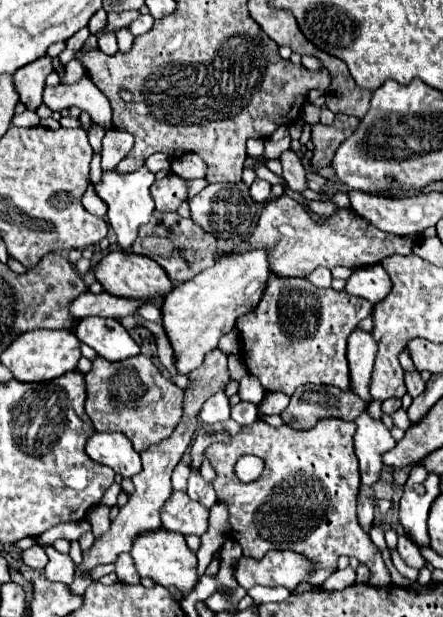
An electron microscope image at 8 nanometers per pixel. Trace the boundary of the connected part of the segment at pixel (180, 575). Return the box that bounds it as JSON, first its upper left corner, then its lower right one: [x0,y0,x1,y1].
[130,527,198,595]

